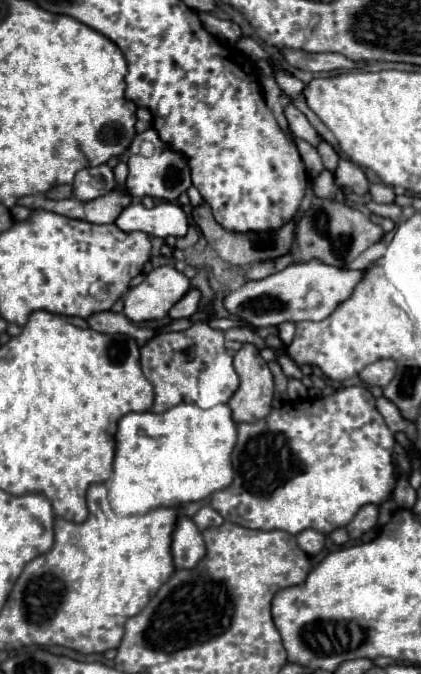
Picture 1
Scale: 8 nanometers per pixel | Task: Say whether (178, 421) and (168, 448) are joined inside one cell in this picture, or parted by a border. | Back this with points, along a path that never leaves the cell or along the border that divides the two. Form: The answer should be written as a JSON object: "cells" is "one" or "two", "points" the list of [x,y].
{"cells":"one","points":[[181,435]]}

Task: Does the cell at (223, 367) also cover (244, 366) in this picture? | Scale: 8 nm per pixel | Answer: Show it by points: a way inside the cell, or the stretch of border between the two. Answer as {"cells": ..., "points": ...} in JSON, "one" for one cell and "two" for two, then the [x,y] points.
{"cells":"two","points":[[228,403],[240,384],[239,376],[237,376],[237,372],[233,368],[231,353]]}

